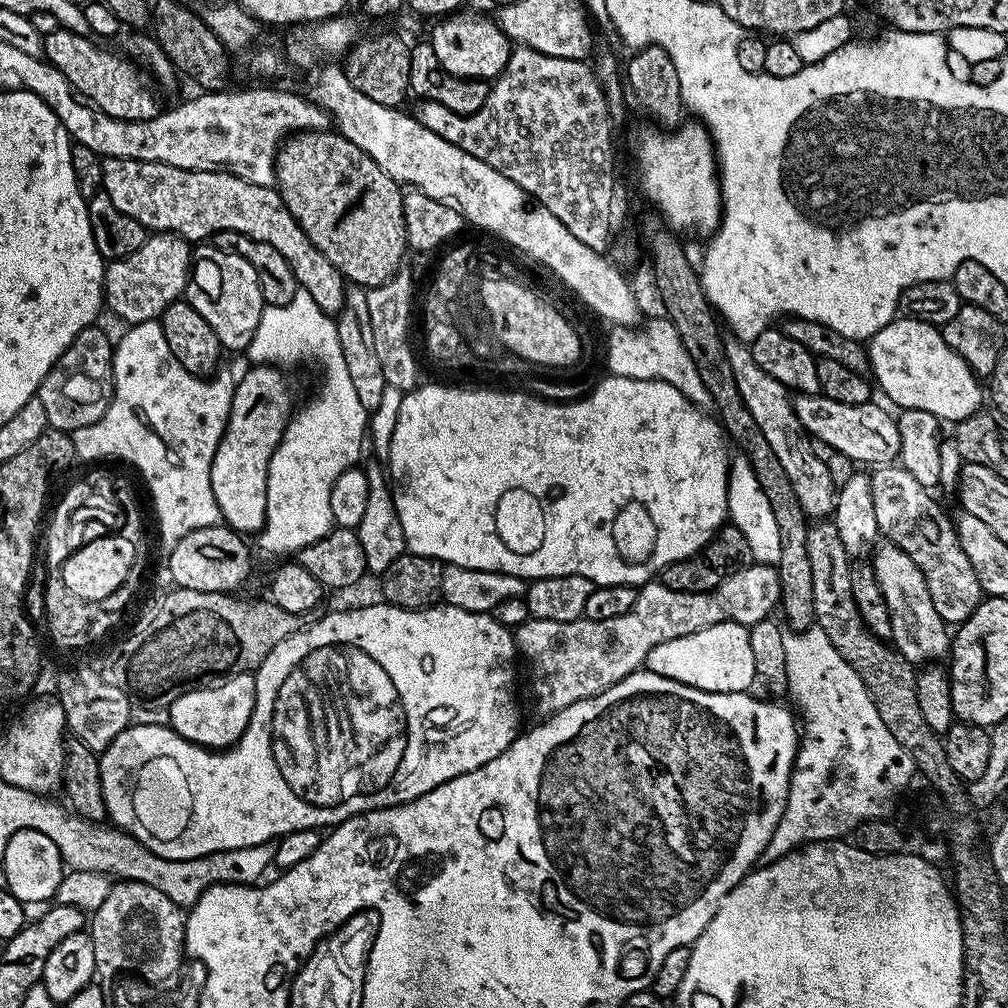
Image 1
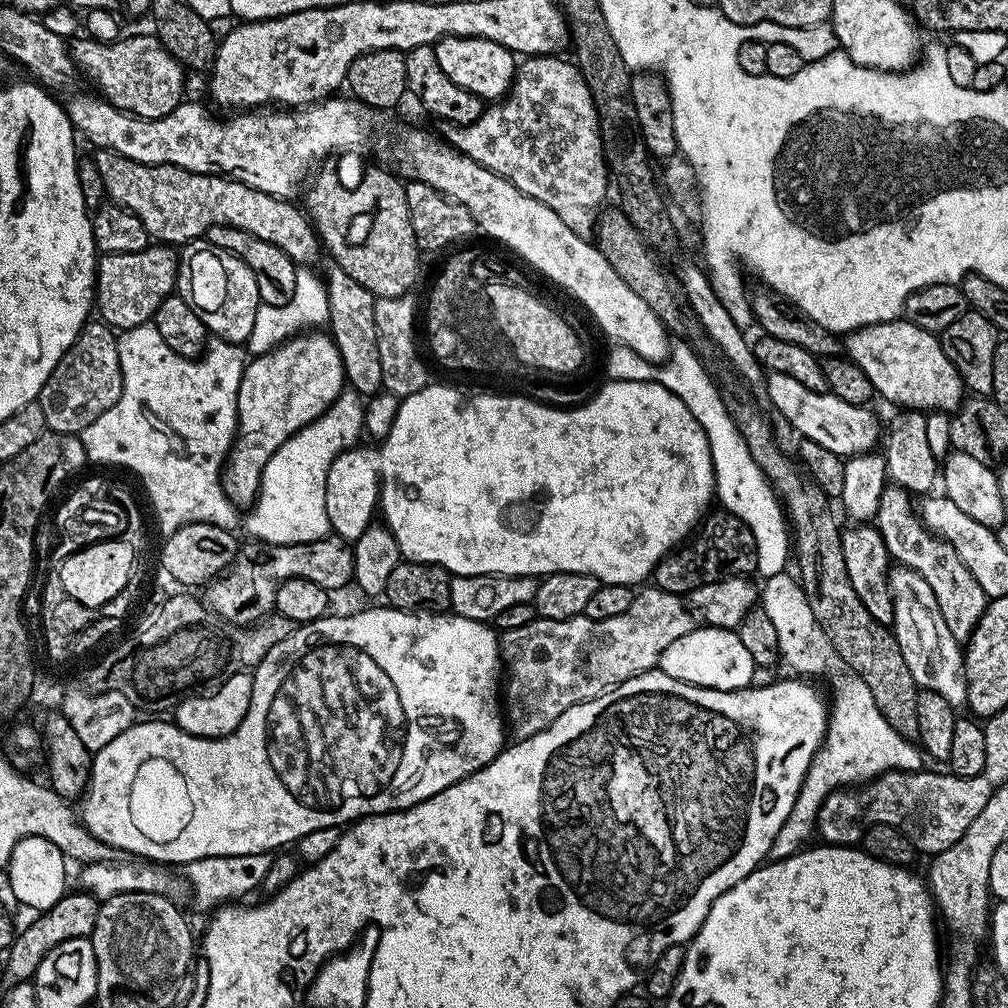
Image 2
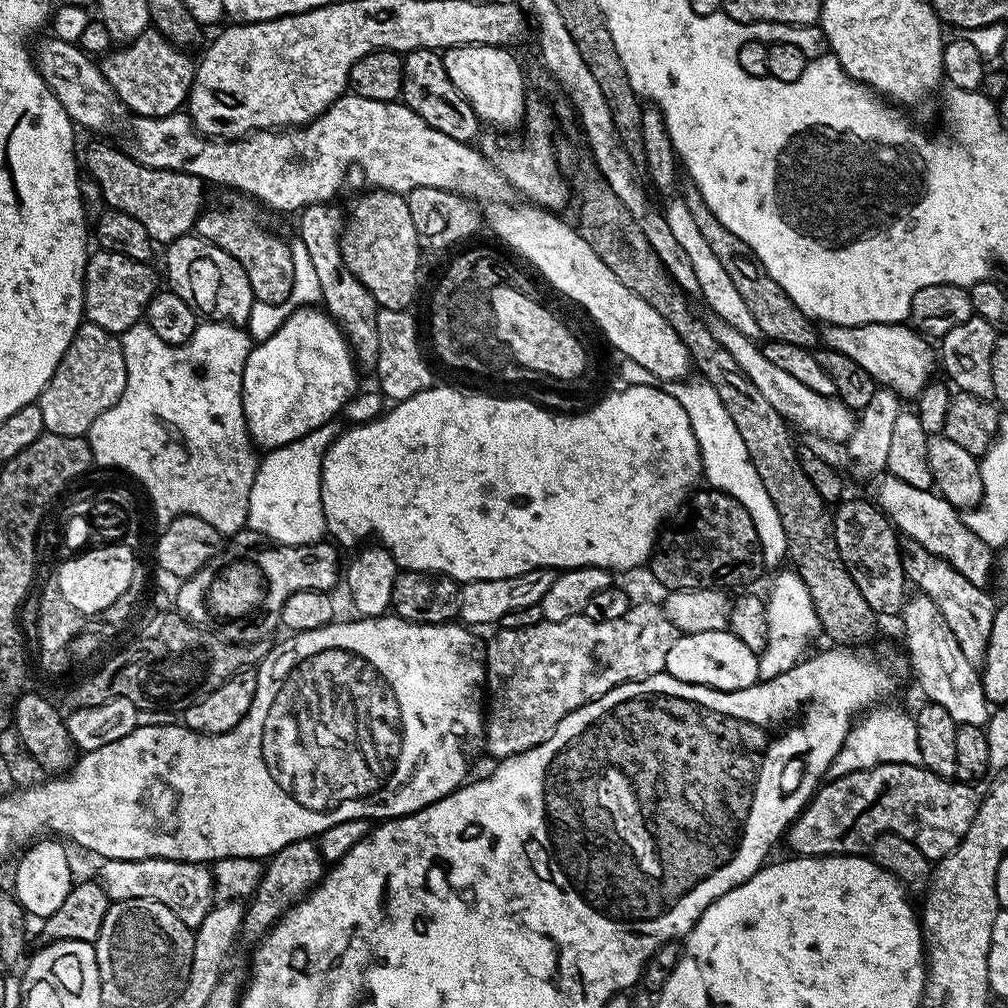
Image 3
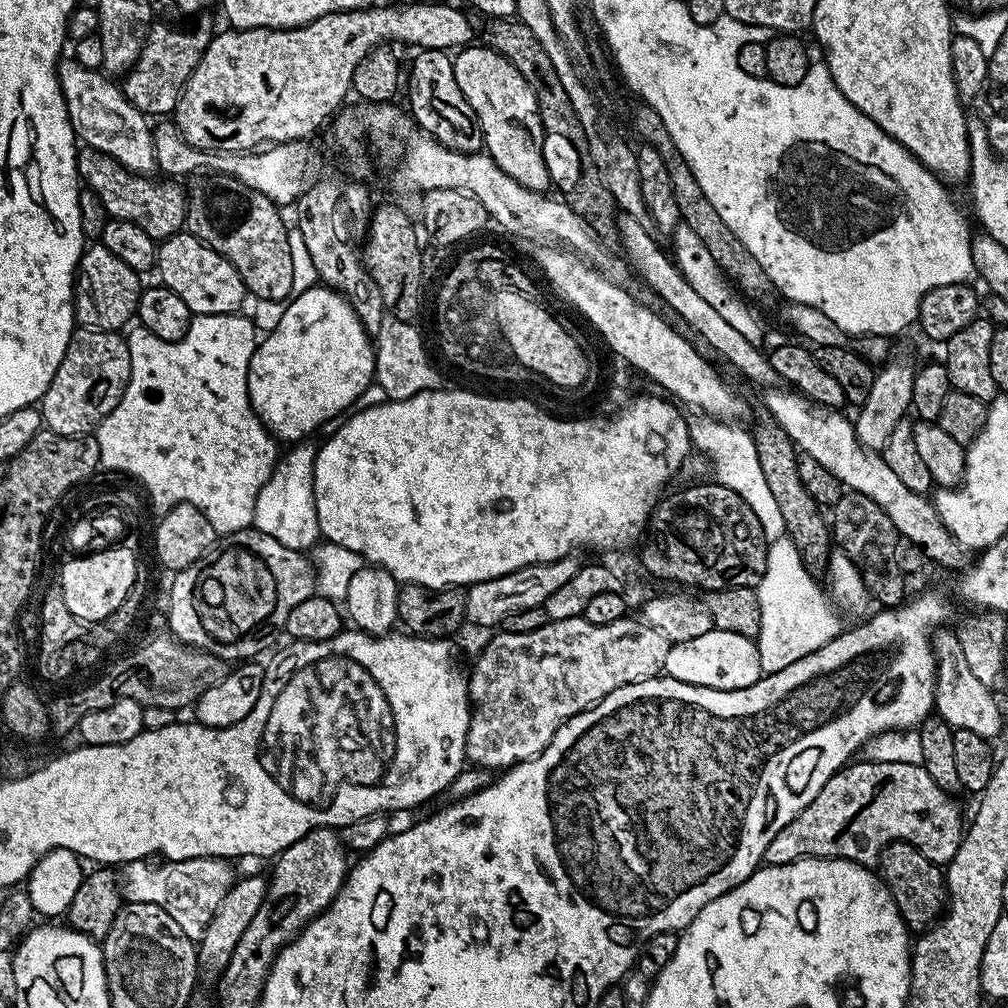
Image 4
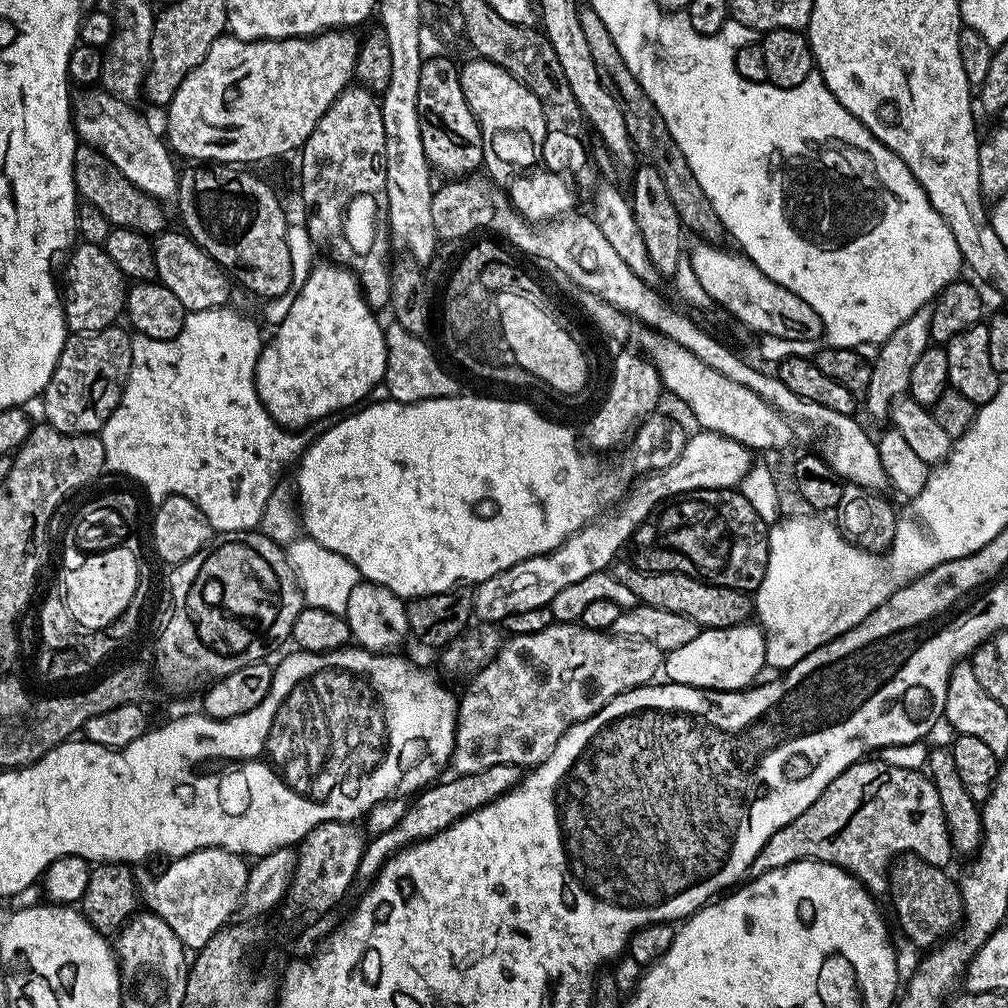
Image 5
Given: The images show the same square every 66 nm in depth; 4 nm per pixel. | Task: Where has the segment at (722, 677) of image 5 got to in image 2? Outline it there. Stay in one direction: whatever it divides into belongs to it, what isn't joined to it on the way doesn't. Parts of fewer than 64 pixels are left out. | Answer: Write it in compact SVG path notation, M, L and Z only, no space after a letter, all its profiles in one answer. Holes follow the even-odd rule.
M697 626L690 634L662 650L658 668L670 678L696 684L699 688L734 692L737 688L749 687L751 674L757 666L750 658L750 650L742 646L739 635L733 629Z

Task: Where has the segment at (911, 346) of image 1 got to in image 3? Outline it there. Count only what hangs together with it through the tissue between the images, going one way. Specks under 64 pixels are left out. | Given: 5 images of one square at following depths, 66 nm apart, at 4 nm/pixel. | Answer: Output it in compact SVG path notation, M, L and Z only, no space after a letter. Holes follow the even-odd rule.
M907 323L902 324L859 324L858 326L842 326L841 324L824 324L819 329L818 340L825 348L838 350L838 354L847 354L866 374L870 374L876 380L877 385L891 388L901 398L915 398L920 391L933 379L932 360L934 364L934 348L927 339L921 336L915 328Z

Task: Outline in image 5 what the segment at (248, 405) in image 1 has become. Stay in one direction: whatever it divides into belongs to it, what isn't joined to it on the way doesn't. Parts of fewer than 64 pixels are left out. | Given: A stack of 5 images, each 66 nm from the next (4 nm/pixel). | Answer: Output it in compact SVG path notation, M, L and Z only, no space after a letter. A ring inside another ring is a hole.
M317 263L308 273L302 290L298 290L294 298L294 306L290 306L290 314L280 317L272 341L261 347L256 363L258 398L274 422L284 428L304 430L307 424L315 420L324 420L332 415L335 417L367 401L386 374L385 325L376 321L377 313L364 299L364 291L360 289L356 277L339 263L331 263Z

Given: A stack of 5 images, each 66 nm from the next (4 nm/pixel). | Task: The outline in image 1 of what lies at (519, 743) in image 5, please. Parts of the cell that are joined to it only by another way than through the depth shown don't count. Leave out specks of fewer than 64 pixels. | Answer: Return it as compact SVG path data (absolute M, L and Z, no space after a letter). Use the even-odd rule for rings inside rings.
M659 582L639 585L634 606L621 614L619 618L606 618L606 622L594 622L583 618L574 622L546 622L545 620L529 620L515 629L516 650L519 659L528 667L528 684L532 687L532 700L541 713L541 717L553 716L566 706L574 706L574 702L585 700L591 696L605 692L610 686L622 682L632 672L641 671L647 661L650 650L654 646L662 646L662 642L670 642L674 638L682 638L686 634L694 634L698 630L706 630L725 619L725 607L720 597L712 592L683 592L670 590L670 586Z

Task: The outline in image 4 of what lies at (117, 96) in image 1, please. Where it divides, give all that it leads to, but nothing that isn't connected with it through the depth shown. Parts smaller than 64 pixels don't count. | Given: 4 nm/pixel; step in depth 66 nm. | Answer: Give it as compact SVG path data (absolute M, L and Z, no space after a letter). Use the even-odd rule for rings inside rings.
M156 22L147 31L140 57L122 80L125 97L148 118L164 118L175 113L176 103L194 74L214 35L214 28L200 24L197 28L171 28L168 22Z

